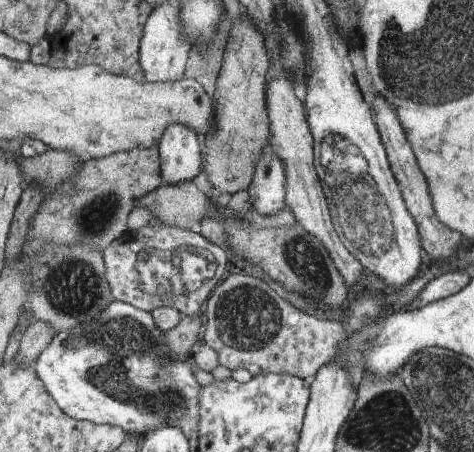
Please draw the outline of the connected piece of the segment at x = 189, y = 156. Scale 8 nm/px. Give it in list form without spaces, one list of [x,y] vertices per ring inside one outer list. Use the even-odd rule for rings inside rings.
[[[172,123],[160,141],[160,156],[162,161],[162,176],[165,184],[183,183],[192,181],[203,171],[204,148],[200,146],[198,133],[184,123]]]

